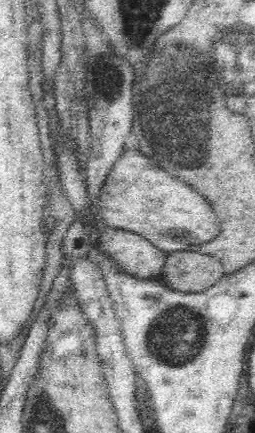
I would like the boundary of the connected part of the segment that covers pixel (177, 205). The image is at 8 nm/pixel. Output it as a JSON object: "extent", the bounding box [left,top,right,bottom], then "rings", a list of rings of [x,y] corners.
{"extent":[102,149,220,255],"rings":[[[138,149],[124,150],[107,180],[102,192],[102,215],[107,225],[146,239],[161,253],[171,255],[176,252],[197,252],[199,248],[206,246],[206,242],[214,240],[220,232],[219,216],[208,198],[192,190],[192,186],[188,186],[186,182],[180,182],[178,178],[170,176],[165,168],[160,167],[147,155],[140,154]]]}

